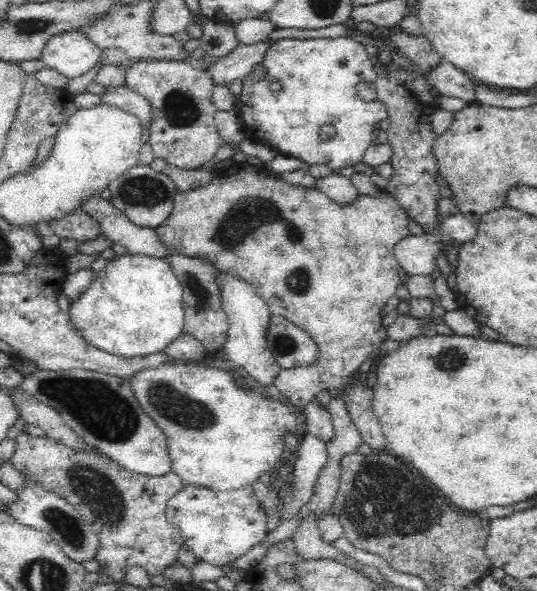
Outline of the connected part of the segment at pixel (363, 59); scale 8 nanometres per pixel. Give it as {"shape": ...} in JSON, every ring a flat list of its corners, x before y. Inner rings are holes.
{"shape":[[347,36,336,39,278,39,271,43,271,47,264,53,263,64,267,69,265,80,256,82,246,76,242,80,242,91,238,96,237,112,242,119,242,129,247,139,256,139,270,144,277,153,286,157,301,159,304,163,314,165,322,163,328,165,335,173,342,167,356,165,363,161,367,149,372,146,372,130,374,124,387,117,387,108,382,101,372,99,365,102,358,95,356,86,361,81,374,83,377,72,369,59,370,49,360,42,353,41],[276,80,279,89,272,88,272,81],[322,125,332,125,336,134,329,140,320,138]]}

